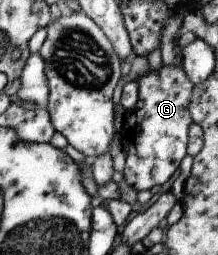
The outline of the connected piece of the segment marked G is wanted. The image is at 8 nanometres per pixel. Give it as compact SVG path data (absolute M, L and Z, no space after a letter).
M177 63L172 65L160 65L157 71L148 67L148 73L134 81L138 87L138 99L132 109L124 111L123 125L118 131L120 135L120 147L124 149L125 162L123 167L123 179L126 185L138 191L148 191L153 186L165 187L176 176L178 165L185 155L187 146L187 131L192 123L188 113L188 102L193 84L186 73Z

